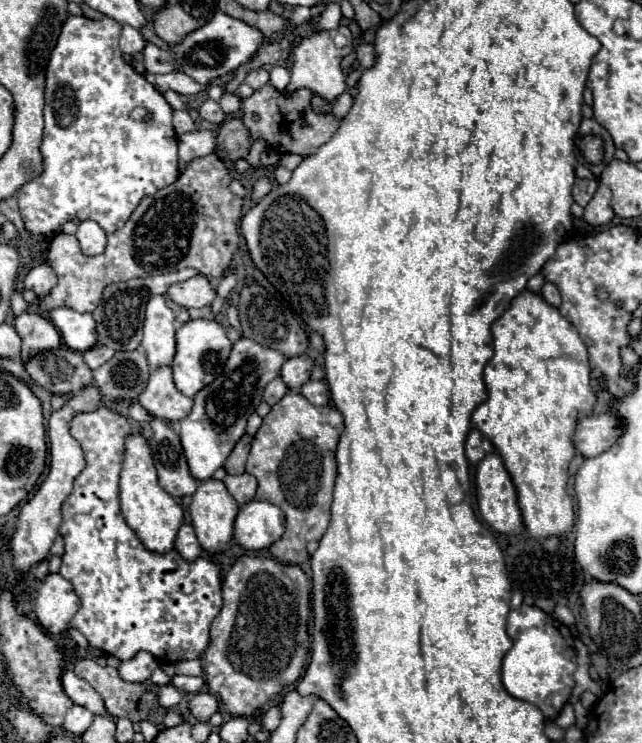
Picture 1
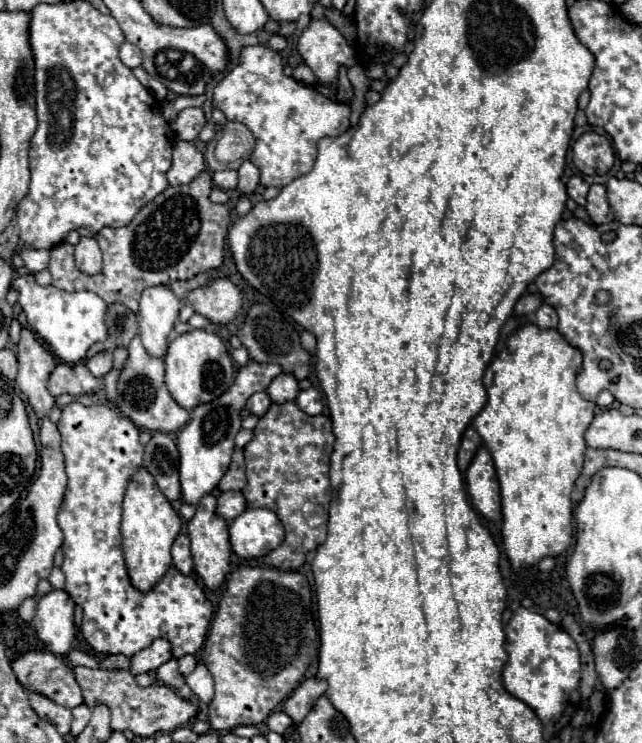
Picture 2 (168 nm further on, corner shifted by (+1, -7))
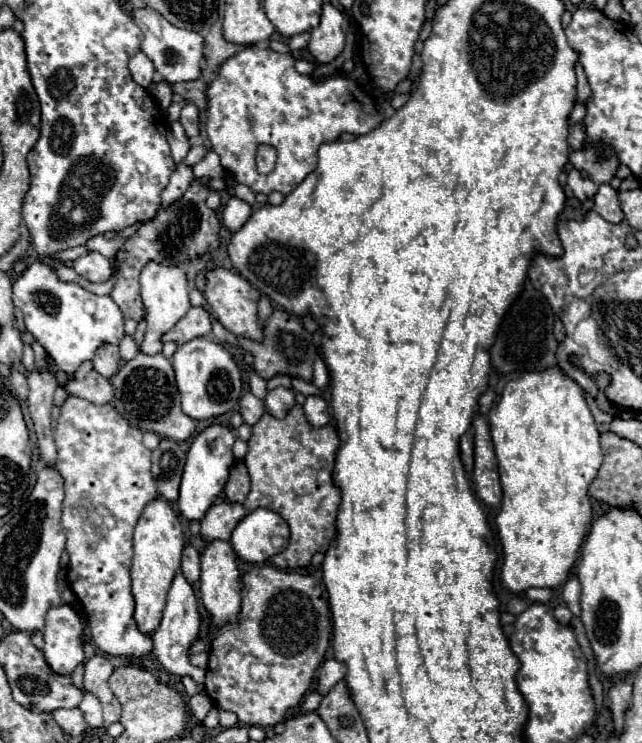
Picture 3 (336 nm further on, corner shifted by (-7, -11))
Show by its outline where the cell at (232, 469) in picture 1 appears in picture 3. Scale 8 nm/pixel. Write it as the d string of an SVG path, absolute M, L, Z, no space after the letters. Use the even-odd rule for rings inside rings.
M243 461L233 465L229 481L225 485L225 493L227 493L227 499L231 503L243 503L245 501L245 497L249 493L249 475L247 475Z

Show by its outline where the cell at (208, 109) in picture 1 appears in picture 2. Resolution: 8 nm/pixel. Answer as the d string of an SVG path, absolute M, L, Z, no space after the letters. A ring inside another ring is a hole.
M189 107L189 109L183 109L179 113L179 117L171 123L171 129L175 131L175 135L183 141L195 141L201 133L201 129L205 127L207 119L205 119L205 113L203 109L199 107Z

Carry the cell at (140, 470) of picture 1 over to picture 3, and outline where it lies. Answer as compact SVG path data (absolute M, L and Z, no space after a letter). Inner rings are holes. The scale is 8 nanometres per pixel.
M157 497L151 501L139 523L135 527L133 537L133 565L131 565L131 583L133 583L133 597L135 597L135 623L143 635L153 635L153 631L161 623L161 615L165 609L165 597L171 587L171 581L181 565L181 551L185 547L183 527L175 515L175 511L167 505L165 499Z

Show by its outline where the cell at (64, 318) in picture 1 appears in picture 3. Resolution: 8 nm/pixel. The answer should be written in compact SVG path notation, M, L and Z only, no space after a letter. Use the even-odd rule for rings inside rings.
M31 263L13 283L13 305L23 313L25 329L39 341L55 365L73 375L83 361L91 361L97 347L123 339L123 313L111 297L99 297L77 283L59 281L57 273L41 263ZM47 296L57 303L48 303Z

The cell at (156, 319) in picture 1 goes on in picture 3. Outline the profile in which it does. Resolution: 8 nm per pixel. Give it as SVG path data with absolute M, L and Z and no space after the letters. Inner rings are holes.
M149 261L139 275L139 283L141 283L141 297L143 297L143 305L147 307L147 331L143 337L143 343L139 345L139 351L145 355L157 355L161 353L161 335L165 331L169 331L191 307L189 303L189 285L187 285L187 277L185 271L177 265L177 267L169 267L169 265L161 265L161 263L153 263Z

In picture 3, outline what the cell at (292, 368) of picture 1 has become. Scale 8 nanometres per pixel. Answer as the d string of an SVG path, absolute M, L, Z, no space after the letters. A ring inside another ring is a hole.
M285 387L271 389L263 399L263 403L269 415L273 415L275 419L283 419L289 413L289 409L295 405L293 389L285 389Z

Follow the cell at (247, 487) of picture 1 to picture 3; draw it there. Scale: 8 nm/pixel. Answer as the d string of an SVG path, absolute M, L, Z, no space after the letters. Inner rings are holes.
M221 501L209 507L205 517L201 519L201 537L205 543L213 539L229 541L235 525L247 515L247 509L241 503Z

